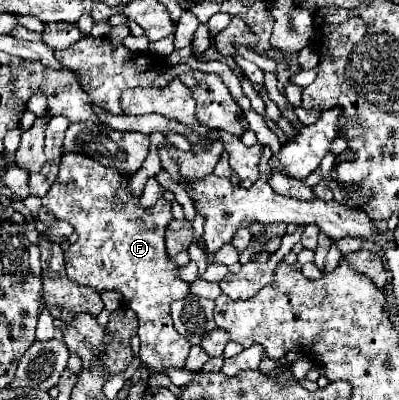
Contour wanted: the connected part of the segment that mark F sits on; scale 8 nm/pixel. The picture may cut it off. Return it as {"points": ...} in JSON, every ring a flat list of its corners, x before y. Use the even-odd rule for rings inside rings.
{"points":[[66,152,62,154,62,160,60,160,58,180,42,198,42,206,48,208,58,220,70,222,74,226,74,232,78,234,78,242,64,252,68,278,74,280,76,284,92,286,98,292,100,290,122,292,124,302,136,312,136,318,138,318,138,336,142,340,138,358,142,360,142,364,162,374,166,374,170,368,182,370,188,358,190,344,184,338,180,338,178,332,174,332,174,324,170,318,170,304,178,298,184,298,190,292,190,286,188,282,176,276,178,266,170,262,166,254,166,246,164,246,164,228,168,226,168,220,172,220,170,202,158,200,154,208,142,210,138,206,140,198,132,196,126,186,128,186,128,178,122,176,120,172,100,166,96,164,96,160,80,152]]}

